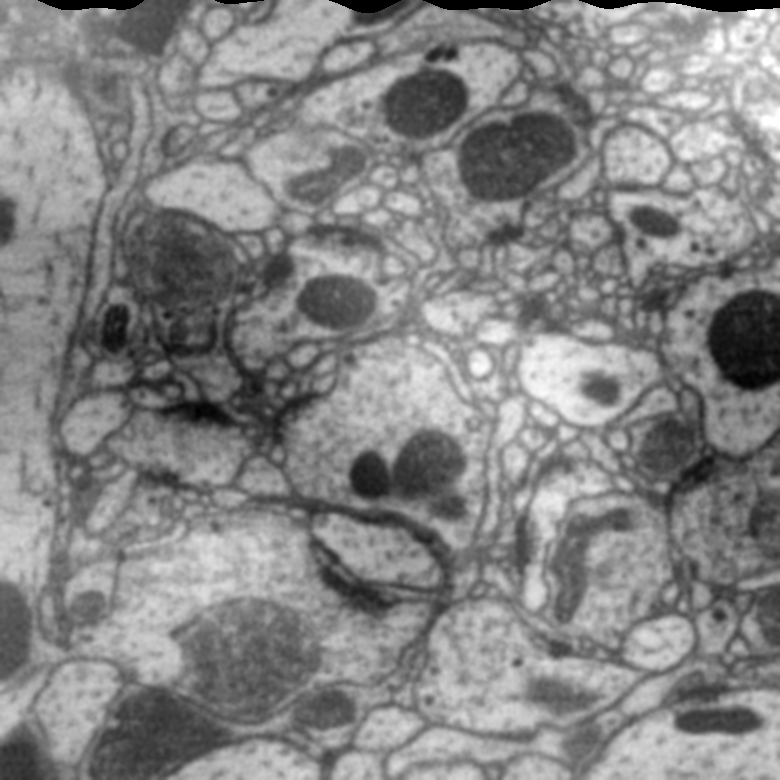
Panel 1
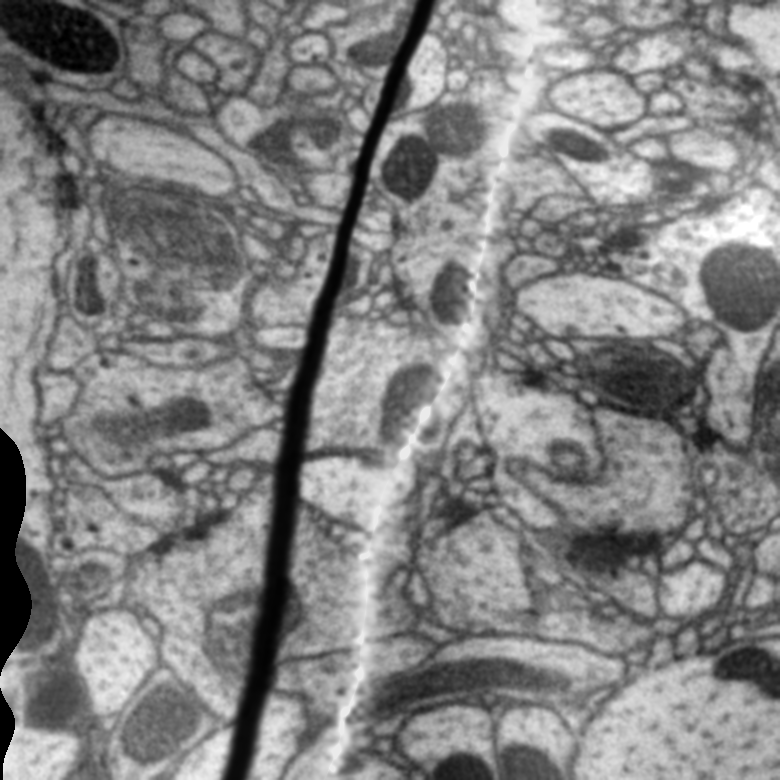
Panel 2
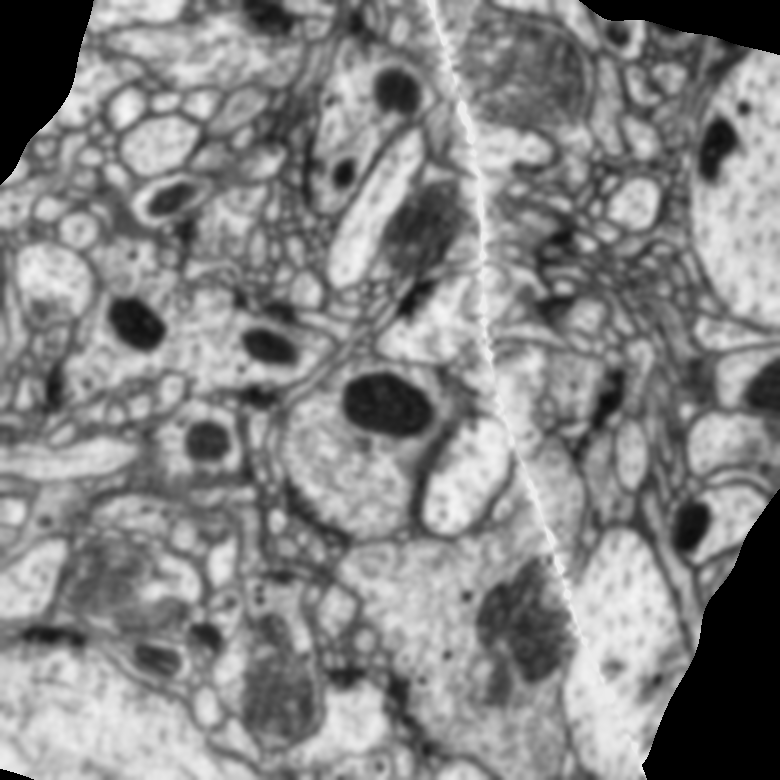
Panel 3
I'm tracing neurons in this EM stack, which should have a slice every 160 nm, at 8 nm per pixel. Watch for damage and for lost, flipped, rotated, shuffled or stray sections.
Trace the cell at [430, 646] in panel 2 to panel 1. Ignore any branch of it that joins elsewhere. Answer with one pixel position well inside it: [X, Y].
[390, 727]

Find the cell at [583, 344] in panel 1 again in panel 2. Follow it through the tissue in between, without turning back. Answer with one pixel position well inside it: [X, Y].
[586, 303]

